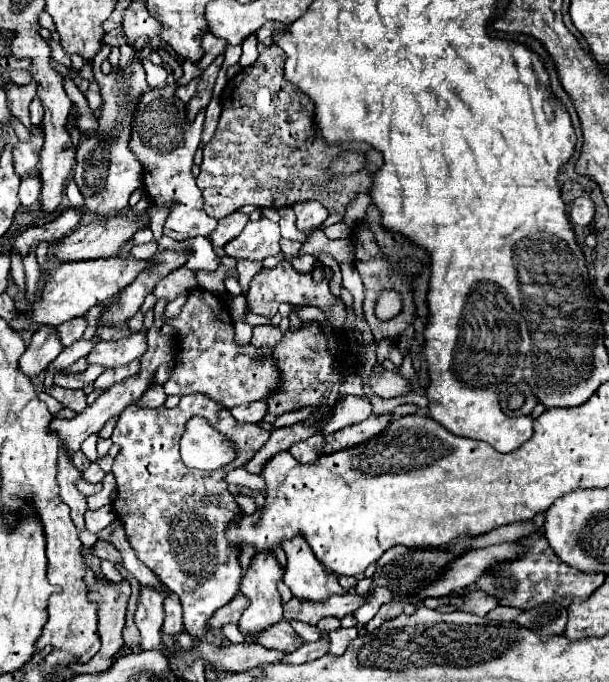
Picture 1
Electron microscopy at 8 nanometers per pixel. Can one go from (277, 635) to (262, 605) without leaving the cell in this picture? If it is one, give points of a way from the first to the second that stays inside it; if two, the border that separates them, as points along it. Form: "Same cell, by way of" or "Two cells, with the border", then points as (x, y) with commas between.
Two cells, with the border (255, 643), (255, 639), (262, 632), (275, 626), (278, 622), (283, 622), (285, 619)

